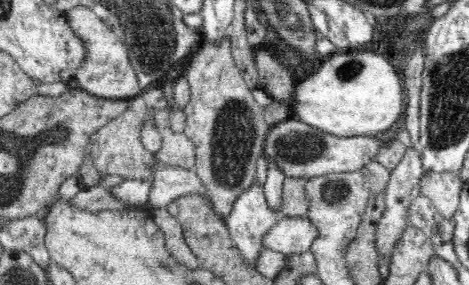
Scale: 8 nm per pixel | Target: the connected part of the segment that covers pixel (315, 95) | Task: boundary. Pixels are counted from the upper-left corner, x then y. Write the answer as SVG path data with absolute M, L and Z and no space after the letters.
M370 49L349 53L335 52L324 59L317 72L294 84L291 116L323 132L340 137L378 135L401 120L405 112L405 89L399 75L399 66L388 55Z

